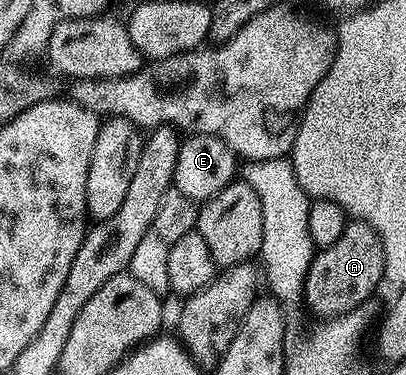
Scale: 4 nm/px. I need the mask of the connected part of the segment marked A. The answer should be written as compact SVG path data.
M350 220L339 239L322 248L314 256L307 271L303 305L306 305L317 319L350 313L372 298L369 296L376 291L377 284L382 284L384 275L385 256L379 235L366 221Z

